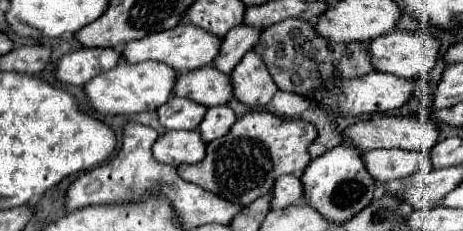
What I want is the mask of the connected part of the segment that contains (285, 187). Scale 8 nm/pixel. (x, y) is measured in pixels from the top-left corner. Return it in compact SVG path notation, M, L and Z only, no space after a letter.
M281 175L271 193L273 193L271 209L285 209L285 207L303 199L301 179L295 177L295 175Z

